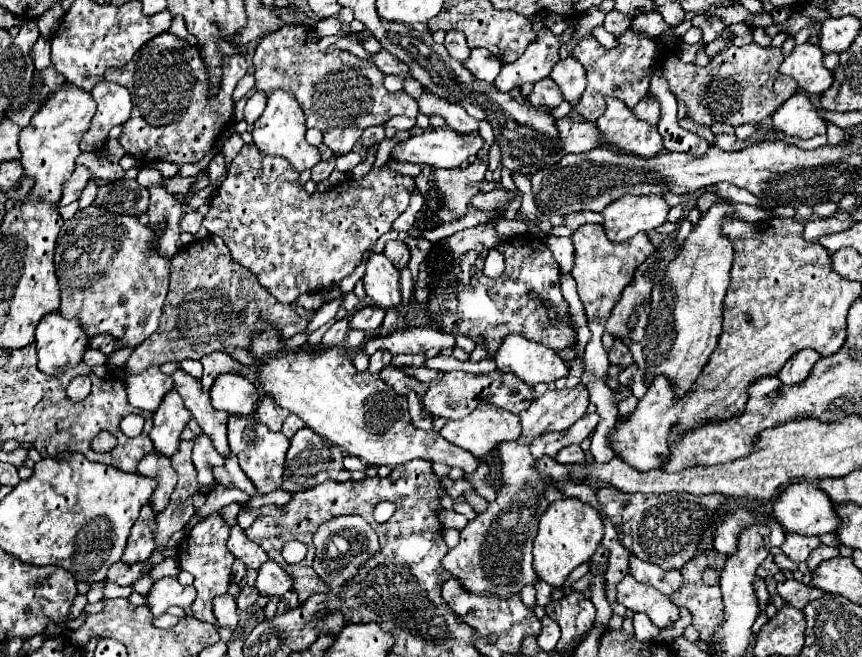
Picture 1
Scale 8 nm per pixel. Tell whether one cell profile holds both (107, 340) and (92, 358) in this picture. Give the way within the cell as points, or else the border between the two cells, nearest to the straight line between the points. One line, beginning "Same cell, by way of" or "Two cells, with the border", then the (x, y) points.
Two cells, with the border (88, 348), (99, 350), (101, 351), (101, 353), (104, 353), (108, 356)

